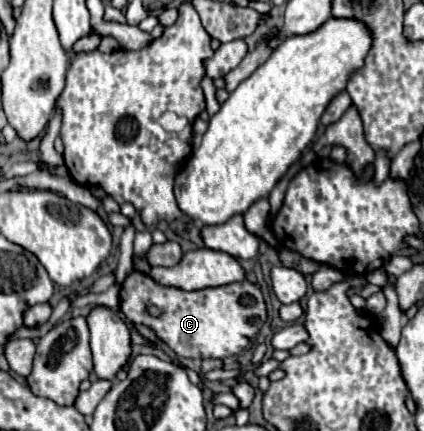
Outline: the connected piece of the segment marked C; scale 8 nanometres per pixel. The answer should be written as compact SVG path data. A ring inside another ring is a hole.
M132 271L124 279L120 287L120 309L132 323L152 329L154 335L162 339L178 357L188 359L226 359L230 355L238 355L266 321L262 291L250 281L222 285L214 289L184 291L178 287L162 287L150 275L140 271ZM148 305L160 307L162 315L148 315Z

